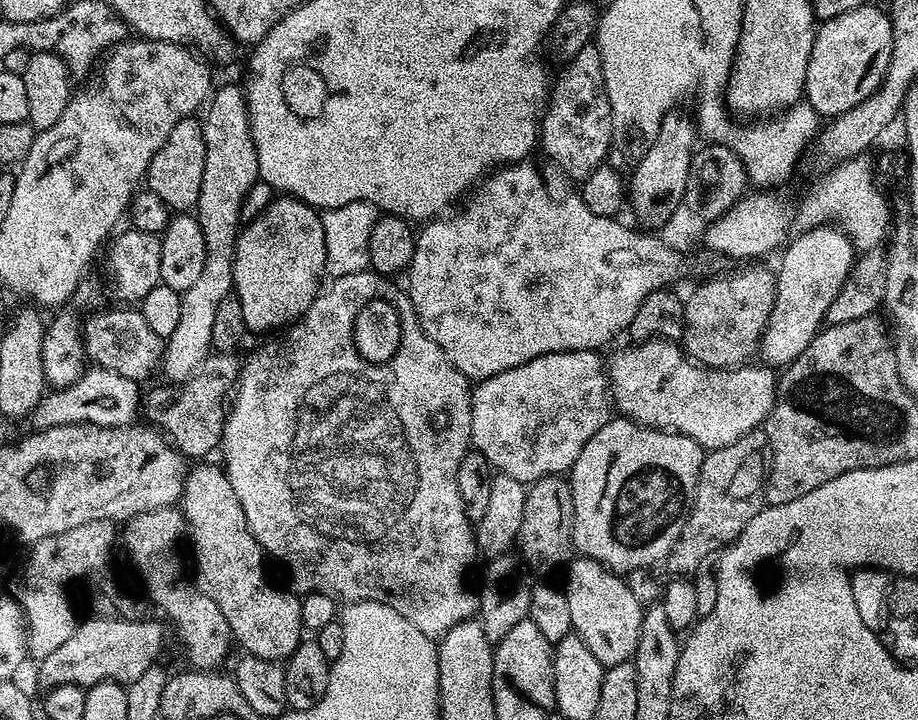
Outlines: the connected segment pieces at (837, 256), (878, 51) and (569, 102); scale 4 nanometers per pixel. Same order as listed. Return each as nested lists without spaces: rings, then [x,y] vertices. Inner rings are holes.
[[[821,226],[803,231],[798,240],[789,243],[783,249],[784,257],[780,260],[780,272],[775,273],[776,278],[776,297],[774,298],[774,310],[768,319],[766,330],[760,339],[758,356],[765,365],[771,366],[776,370],[783,370],[789,364],[793,364],[798,357],[810,346],[810,342],[815,338],[817,332],[821,331],[825,323],[825,316],[830,309],[830,304],[838,298],[843,284],[847,282],[854,261],[858,253],[852,247],[845,232],[841,232],[835,226]]]
[[[871,4],[856,7],[818,27],[810,50],[804,96],[806,103],[821,118],[835,118],[854,110],[878,90],[886,78],[893,53],[893,28],[887,11]]]
[[[594,46],[578,50],[574,58],[563,65],[560,78],[555,79],[546,109],[542,117],[542,148],[549,158],[575,182],[583,182],[595,168],[601,167],[612,148],[614,133],[612,131],[612,107],[604,94],[604,71],[600,52]]]

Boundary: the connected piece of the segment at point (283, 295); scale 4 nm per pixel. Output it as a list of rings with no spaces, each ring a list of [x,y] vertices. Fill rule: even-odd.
[[[280,196],[274,201],[258,218],[254,219],[248,226],[247,224],[239,231],[238,239],[236,241],[235,260],[233,262],[233,291],[238,298],[241,306],[242,313],[244,313],[244,320],[246,327],[249,331],[262,332],[264,330],[272,330],[278,326],[285,327],[290,323],[298,320],[304,315],[316,297],[319,295],[322,283],[321,278],[324,278],[327,269],[326,246],[325,246],[325,230],[322,229],[321,215],[319,211],[308,205],[302,200],[297,200],[296,197]]]

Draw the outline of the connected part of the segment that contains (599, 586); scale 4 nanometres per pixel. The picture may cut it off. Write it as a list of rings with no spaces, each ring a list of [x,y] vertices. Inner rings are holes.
[[[577,555],[575,559],[567,565],[566,573],[568,577],[565,578],[562,584],[562,591],[565,594],[566,600],[570,604],[570,622],[572,623],[572,632],[578,638],[582,638],[582,642],[586,642],[586,646],[590,649],[590,654],[594,654],[594,658],[598,658],[598,662],[604,665],[605,669],[614,667],[615,664],[621,664],[627,660],[632,660],[636,655],[636,647],[638,646],[638,634],[642,634],[642,618],[644,617],[644,608],[634,598],[634,594],[630,594],[627,583],[617,573],[613,572],[611,568],[607,568],[604,564],[600,564],[596,560],[591,560],[589,556]]]

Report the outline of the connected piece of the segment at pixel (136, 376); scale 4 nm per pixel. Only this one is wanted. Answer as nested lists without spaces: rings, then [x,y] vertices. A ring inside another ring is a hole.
[[[116,306],[113,312],[97,311],[83,323],[84,351],[93,365],[114,370],[122,374],[122,378],[130,378],[137,382],[144,379],[152,371],[161,367],[164,358],[165,339],[154,334],[146,324],[146,319],[140,310],[131,312],[131,307]]]

